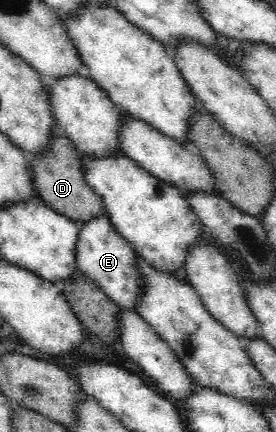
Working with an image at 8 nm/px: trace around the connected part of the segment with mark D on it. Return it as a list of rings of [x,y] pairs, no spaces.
[[[55,137],[50,143],[49,151],[45,155],[37,155],[31,161],[31,173],[33,173],[33,185],[39,197],[49,208],[57,213],[64,214],[70,220],[81,225],[92,218],[105,216],[106,209],[101,196],[93,191],[93,188],[85,181],[83,168],[83,155],[75,144],[65,137]]]

